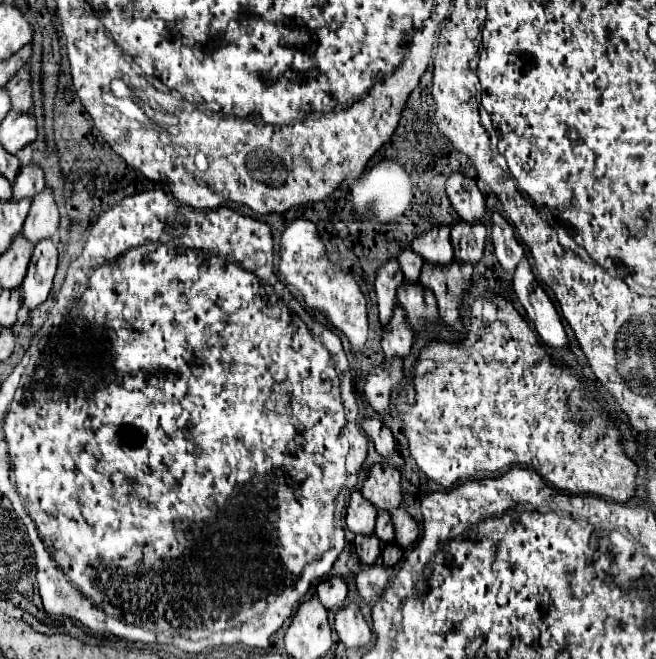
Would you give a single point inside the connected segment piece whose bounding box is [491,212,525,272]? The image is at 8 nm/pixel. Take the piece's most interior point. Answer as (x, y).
(509, 251)

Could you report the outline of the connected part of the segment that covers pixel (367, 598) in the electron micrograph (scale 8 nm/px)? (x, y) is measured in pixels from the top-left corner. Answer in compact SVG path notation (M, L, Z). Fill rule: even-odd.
M381 562L367 564L357 574L357 590L363 602L375 602L389 582L389 568Z

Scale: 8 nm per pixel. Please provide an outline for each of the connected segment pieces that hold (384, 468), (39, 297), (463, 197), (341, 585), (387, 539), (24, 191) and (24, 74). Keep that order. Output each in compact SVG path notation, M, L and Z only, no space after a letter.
M389 462L373 464L361 492L379 510L397 508L401 504L401 472Z
M43 238L35 244L27 276L21 284L23 304L27 308L37 308L37 304L45 302L51 290L51 282L57 268L57 244L51 238Z
M453 172L445 182L445 192L465 222L483 220L485 200L473 178L467 178L463 172Z
M331 576L325 578L317 584L317 596L319 600L331 610L331 608L341 608L345 604L345 596L347 596L347 584L343 578L339 576Z
M377 512L377 524L375 524L375 536L383 544L391 544L395 540L395 530L389 512Z
M23 164L13 182L13 198L33 198L45 188L43 170L37 164Z
M25 64L9 82L7 82L7 92L11 96L11 108L19 112L29 112L33 106L33 90L31 90L31 70L29 64Z

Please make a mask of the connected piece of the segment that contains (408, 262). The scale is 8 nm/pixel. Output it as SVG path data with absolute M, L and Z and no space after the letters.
M403 250L399 254L399 262L401 262L401 268L403 268L405 278L409 282L417 282L419 272L421 272L421 266L423 266L423 258L419 258L413 250Z

